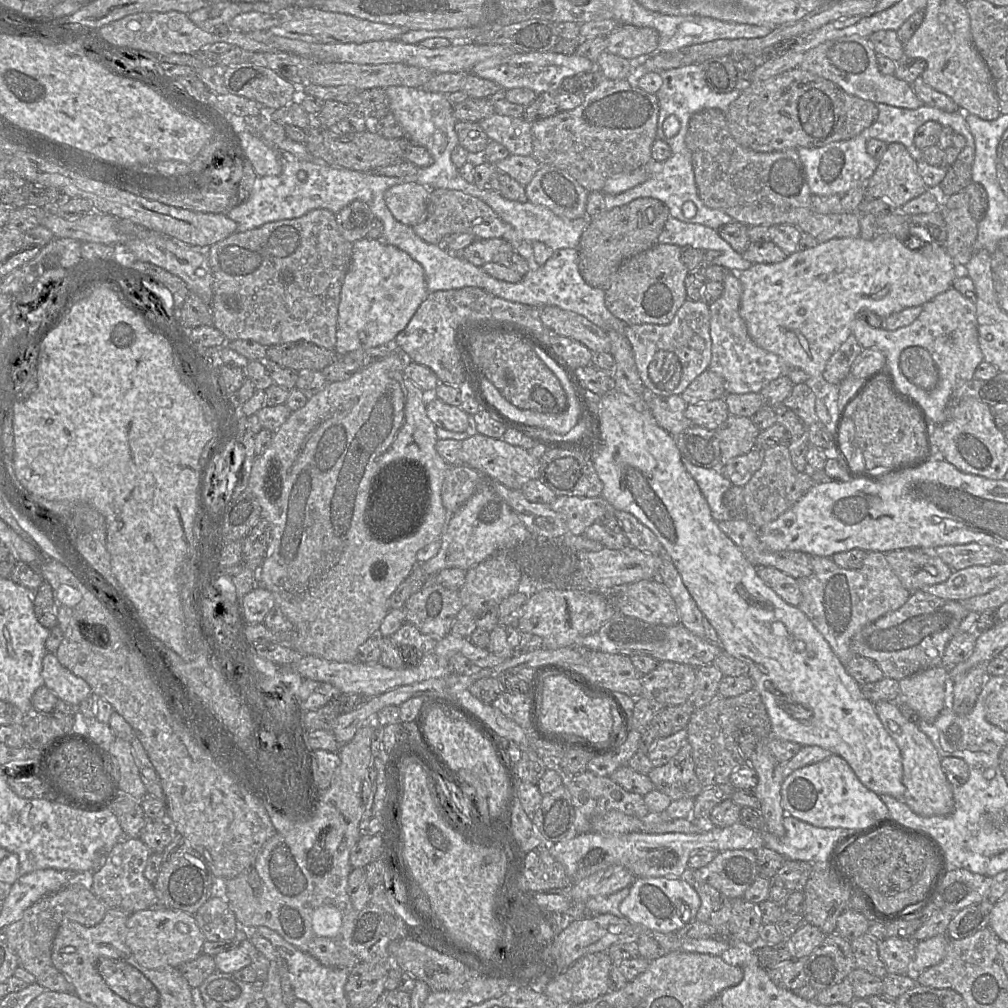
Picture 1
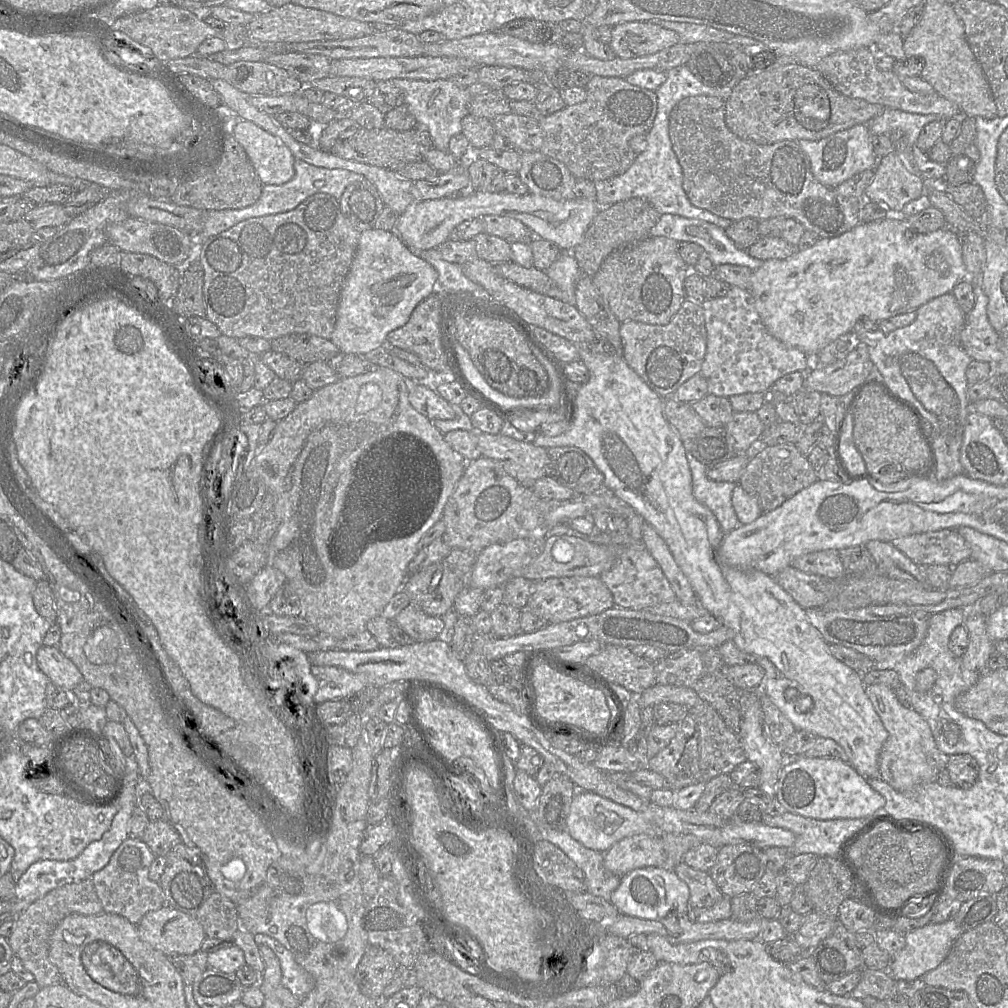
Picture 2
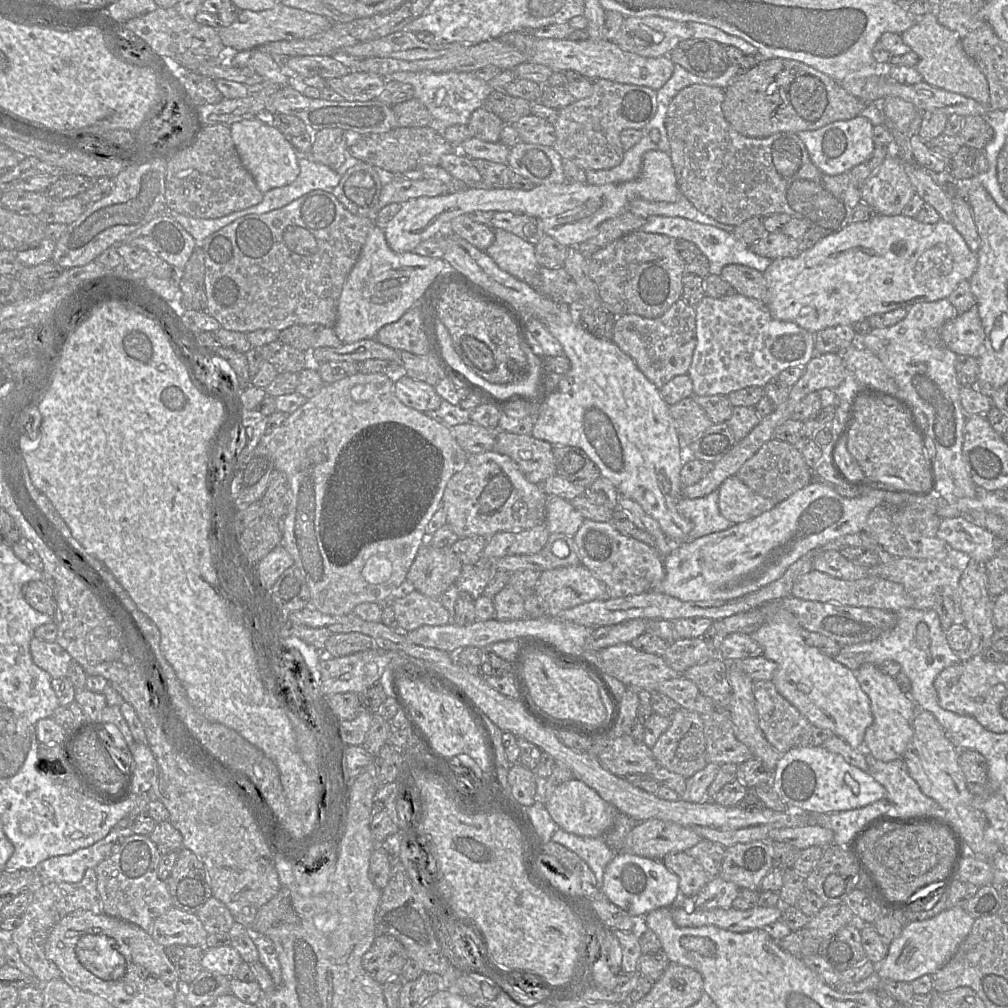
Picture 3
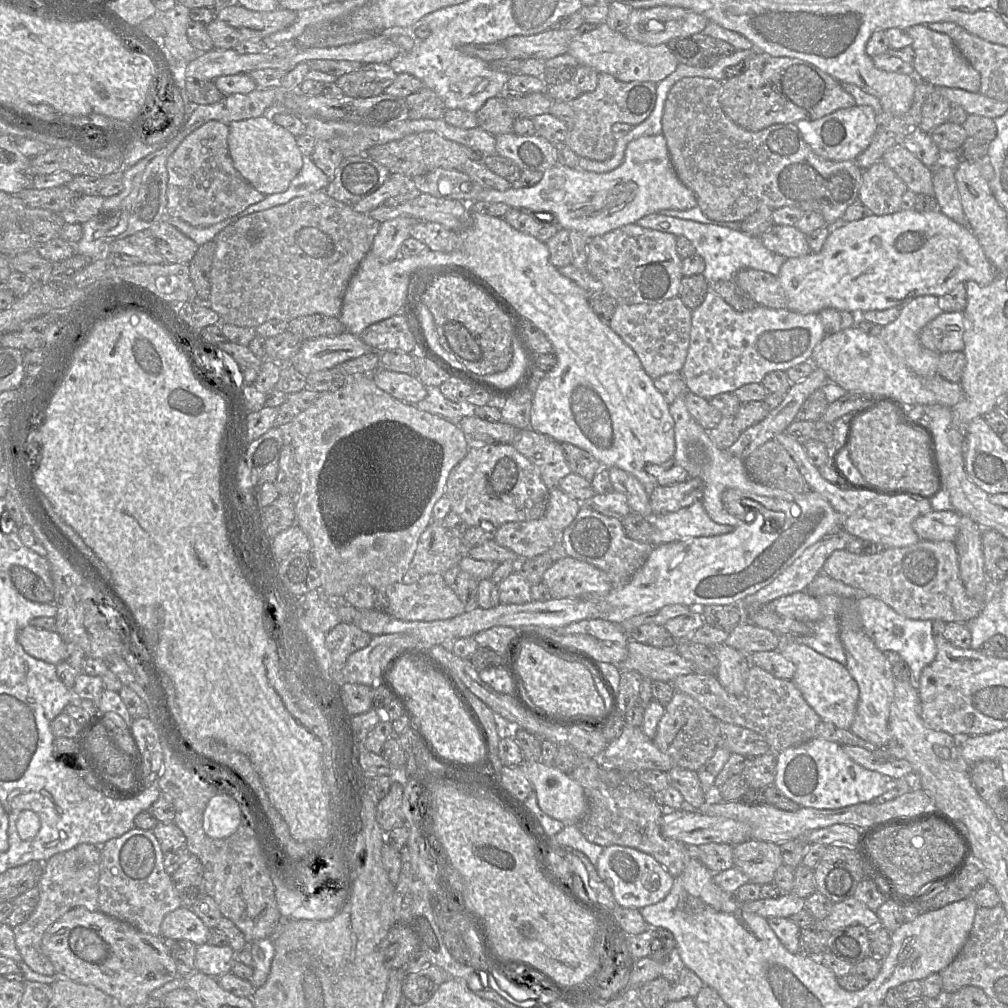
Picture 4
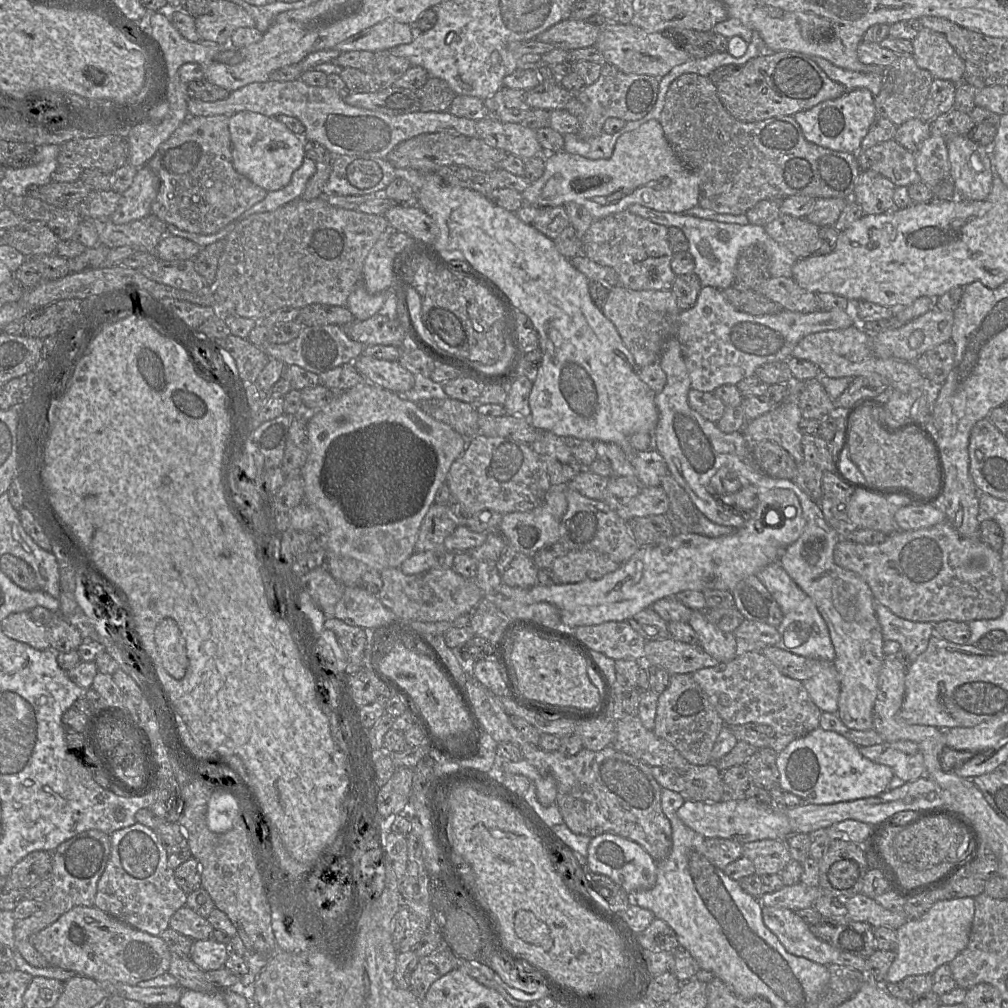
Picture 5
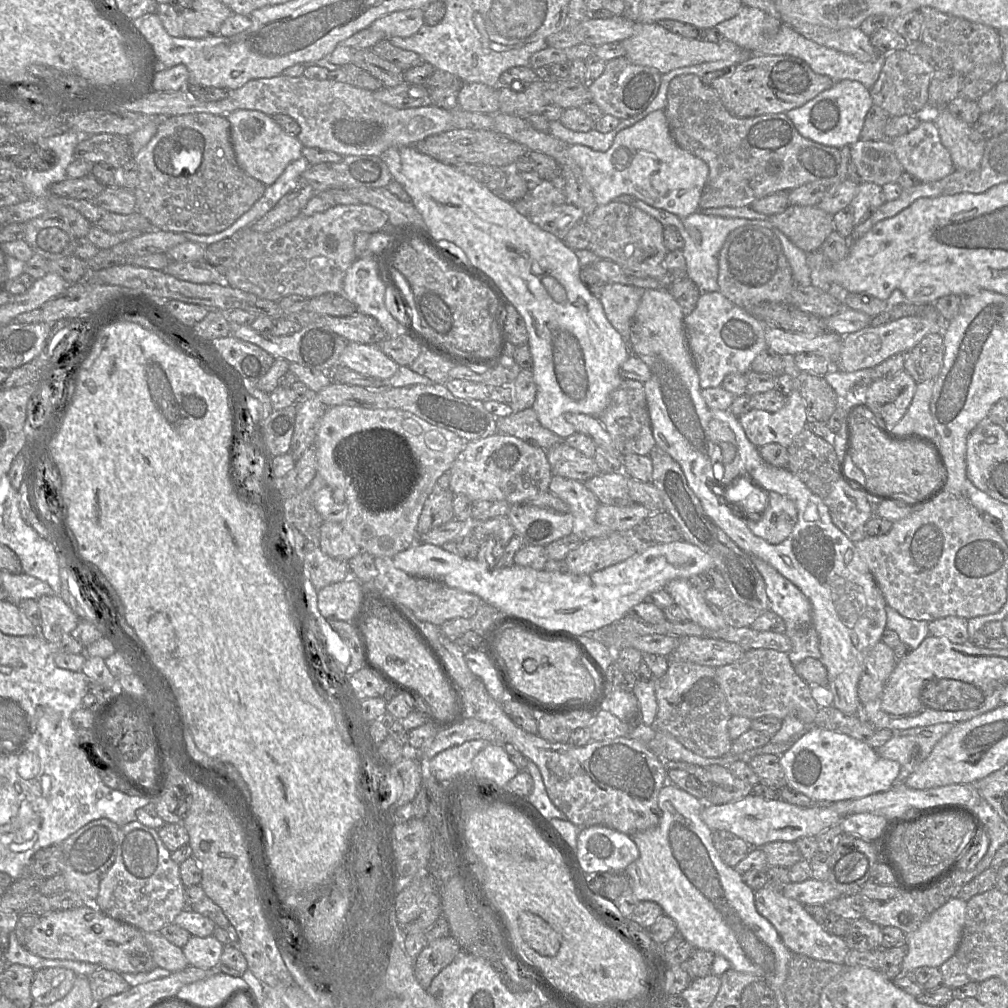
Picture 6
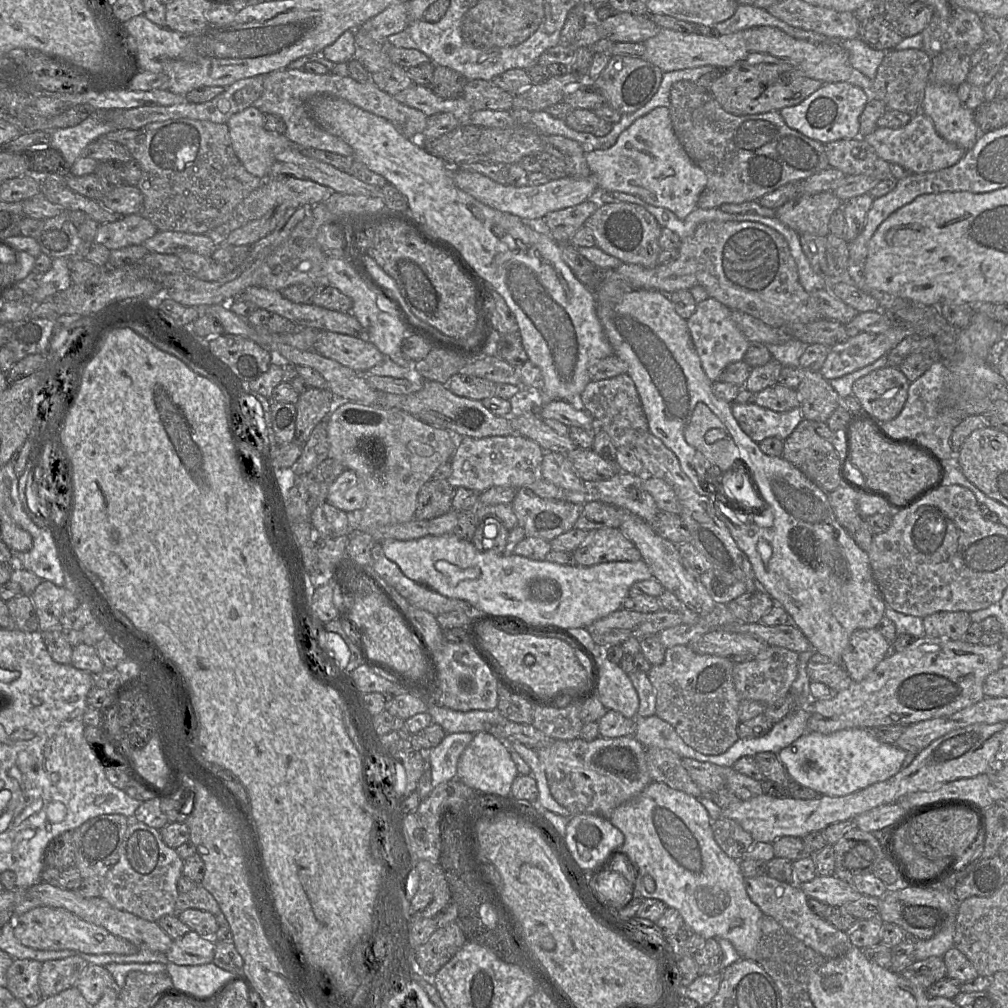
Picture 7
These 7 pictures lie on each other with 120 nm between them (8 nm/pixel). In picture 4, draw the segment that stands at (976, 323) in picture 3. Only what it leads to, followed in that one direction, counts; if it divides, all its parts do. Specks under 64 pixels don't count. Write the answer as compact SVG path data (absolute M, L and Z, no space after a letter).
M943 312L922 328L919 340L923 347L935 353L963 352L964 331L962 312Z

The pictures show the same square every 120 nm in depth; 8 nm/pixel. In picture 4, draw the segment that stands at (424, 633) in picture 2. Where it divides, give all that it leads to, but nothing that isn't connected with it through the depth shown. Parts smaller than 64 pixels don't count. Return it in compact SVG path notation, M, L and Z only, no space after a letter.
M443 574L422 575L411 584L392 583L385 588L385 592L388 599L388 613L401 620L445 620L465 611L465 607L456 595L454 588L444 582Z

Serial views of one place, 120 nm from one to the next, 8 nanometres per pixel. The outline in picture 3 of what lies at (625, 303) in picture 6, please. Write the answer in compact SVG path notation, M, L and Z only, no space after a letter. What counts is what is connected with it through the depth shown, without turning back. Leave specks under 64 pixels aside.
M679 299L658 318L645 318L635 314L617 316L613 341L660 390L675 376L688 373L697 344L696 310Z

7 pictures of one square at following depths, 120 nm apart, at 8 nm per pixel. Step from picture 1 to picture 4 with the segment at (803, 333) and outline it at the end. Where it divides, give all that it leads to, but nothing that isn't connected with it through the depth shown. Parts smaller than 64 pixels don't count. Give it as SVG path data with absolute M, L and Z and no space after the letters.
M911 209L882 216L869 215L852 222L838 221L828 227L830 234L820 252L788 258L780 269L778 279L788 298L790 311L810 314L835 308L859 316L869 310L902 307L919 296L943 296L959 283L974 281L988 285L995 278L995 269L971 230L940 211L917 212Z

